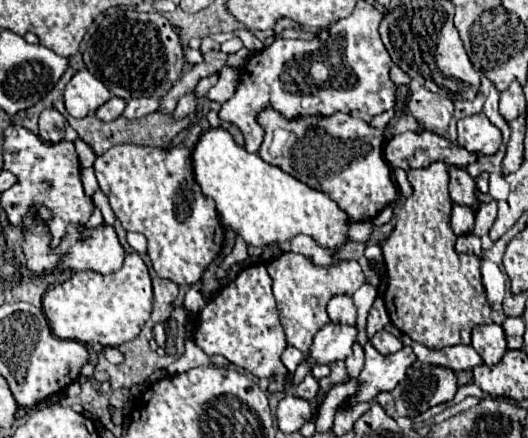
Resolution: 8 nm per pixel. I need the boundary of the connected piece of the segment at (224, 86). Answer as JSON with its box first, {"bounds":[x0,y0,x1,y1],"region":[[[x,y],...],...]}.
{"bounds":[207,66,239,104],"region":[[[225,66],[219,72],[219,82],[209,90],[207,98],[223,104],[223,102],[227,102],[235,94],[237,84],[239,84],[239,72],[233,70],[233,68],[229,68],[229,66]]]}

